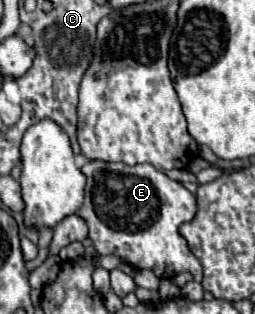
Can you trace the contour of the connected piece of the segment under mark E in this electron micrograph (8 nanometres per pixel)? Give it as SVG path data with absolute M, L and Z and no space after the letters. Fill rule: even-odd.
M90 161L82 167L86 175L86 189L84 189L84 203L78 215L88 223L90 239L100 255L116 255L120 261L128 263L136 269L150 269L156 277L166 279L174 277L182 271L194 275L194 281L202 283L202 265L198 257L190 251L188 241L180 235L180 225L190 223L196 217L198 201L182 183L170 179L162 171L154 169L150 163L142 165L126 165L126 163L106 163L106 161Z

